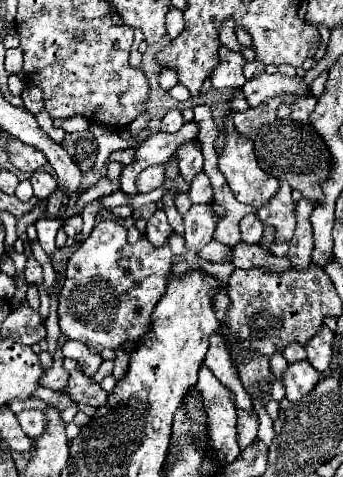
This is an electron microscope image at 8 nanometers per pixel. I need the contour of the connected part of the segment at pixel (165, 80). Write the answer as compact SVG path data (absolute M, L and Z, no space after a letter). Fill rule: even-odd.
M162 68L162 72L160 72L160 88L162 90L170 90L172 86L176 86L178 84L178 78L174 76L176 72L174 70L170 70L170 68Z

